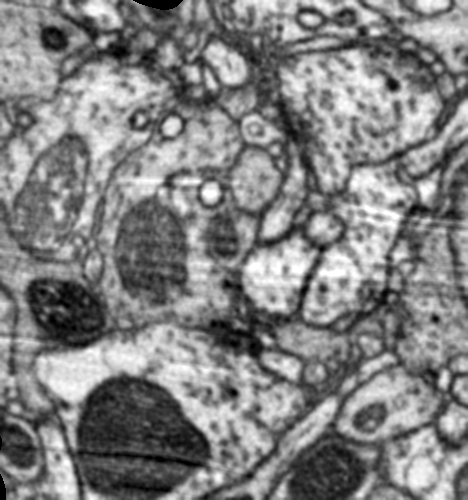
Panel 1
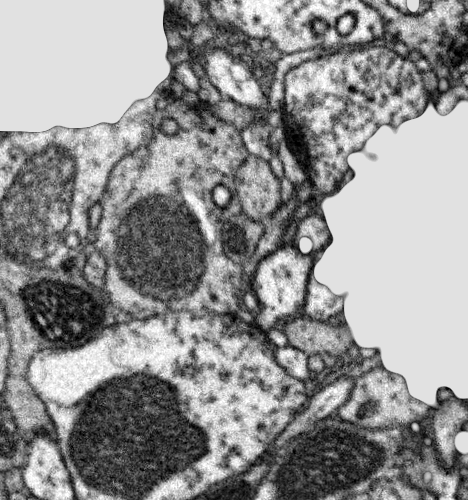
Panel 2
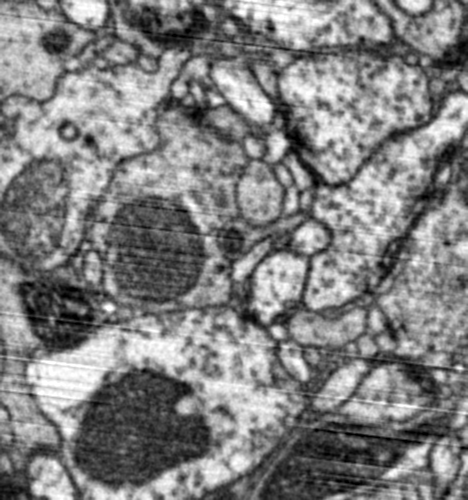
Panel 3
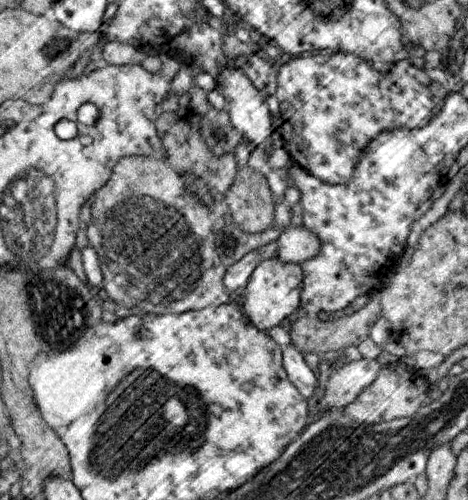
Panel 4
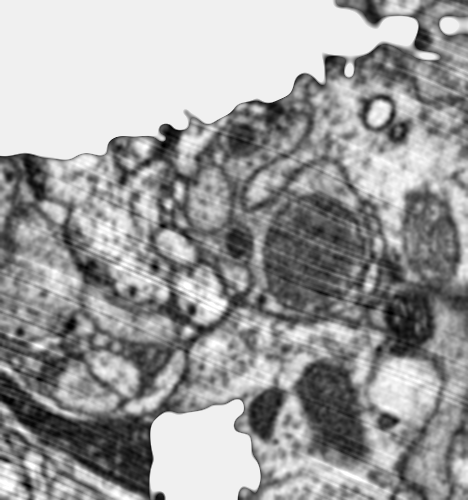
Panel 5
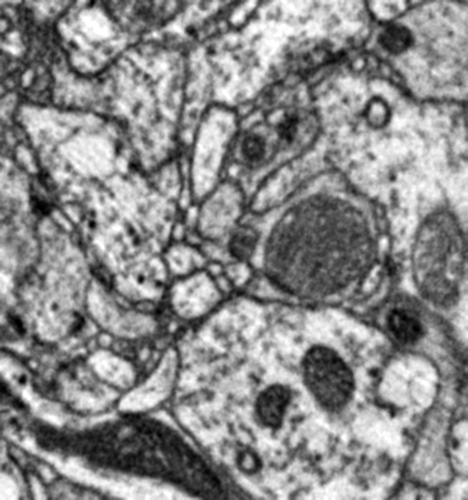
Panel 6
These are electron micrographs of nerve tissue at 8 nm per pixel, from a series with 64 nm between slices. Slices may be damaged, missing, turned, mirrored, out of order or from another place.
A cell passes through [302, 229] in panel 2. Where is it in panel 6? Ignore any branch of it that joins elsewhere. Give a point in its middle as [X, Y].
[183, 260]

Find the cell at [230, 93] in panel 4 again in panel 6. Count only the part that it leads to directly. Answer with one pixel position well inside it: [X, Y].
[213, 142]

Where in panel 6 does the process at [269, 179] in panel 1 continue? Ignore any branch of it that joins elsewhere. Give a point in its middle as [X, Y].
[220, 211]

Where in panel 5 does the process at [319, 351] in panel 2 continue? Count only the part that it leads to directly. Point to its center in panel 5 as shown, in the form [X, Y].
[121, 322]

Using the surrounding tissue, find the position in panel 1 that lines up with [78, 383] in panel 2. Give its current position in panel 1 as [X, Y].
[82, 384]

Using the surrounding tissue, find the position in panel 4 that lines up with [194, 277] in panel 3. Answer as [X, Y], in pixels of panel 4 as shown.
[196, 281]

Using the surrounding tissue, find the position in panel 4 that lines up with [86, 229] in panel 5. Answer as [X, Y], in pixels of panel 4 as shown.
[383, 239]

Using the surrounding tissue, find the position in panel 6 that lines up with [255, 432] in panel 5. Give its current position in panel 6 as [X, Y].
[265, 433]

